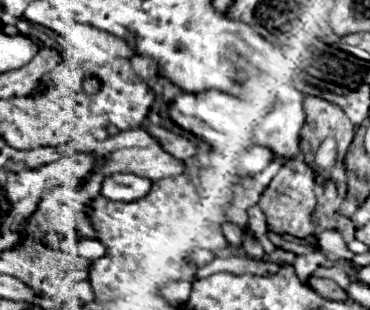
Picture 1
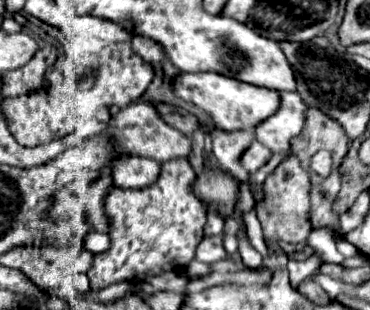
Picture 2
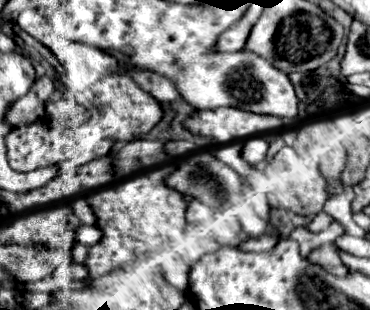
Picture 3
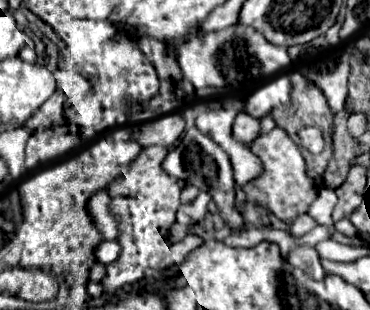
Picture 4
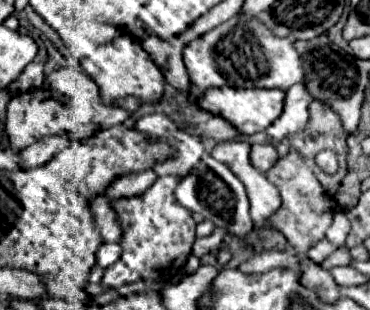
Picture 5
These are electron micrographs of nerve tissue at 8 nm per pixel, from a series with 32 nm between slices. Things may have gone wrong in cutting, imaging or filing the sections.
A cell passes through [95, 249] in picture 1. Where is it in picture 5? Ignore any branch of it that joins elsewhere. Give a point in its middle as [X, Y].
[108, 255]

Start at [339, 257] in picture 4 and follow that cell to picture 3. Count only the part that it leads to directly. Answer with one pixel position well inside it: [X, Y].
[356, 247]

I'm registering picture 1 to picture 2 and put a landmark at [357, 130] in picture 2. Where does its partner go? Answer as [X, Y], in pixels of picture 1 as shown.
[361, 113]

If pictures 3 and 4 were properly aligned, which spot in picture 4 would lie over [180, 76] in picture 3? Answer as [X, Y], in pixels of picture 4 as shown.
[180, 51]

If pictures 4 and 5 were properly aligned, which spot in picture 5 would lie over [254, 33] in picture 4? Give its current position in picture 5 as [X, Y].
[255, 26]

